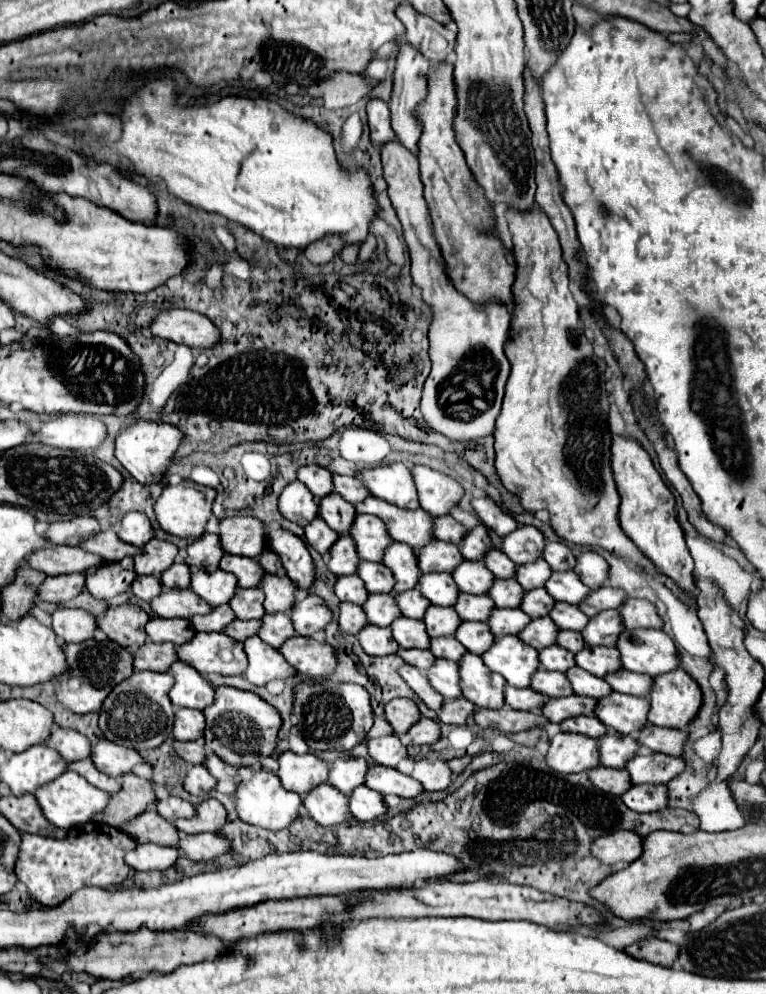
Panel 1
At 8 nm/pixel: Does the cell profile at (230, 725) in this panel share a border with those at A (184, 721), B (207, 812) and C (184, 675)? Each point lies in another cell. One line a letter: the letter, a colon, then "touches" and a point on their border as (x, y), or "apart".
A: touches (204, 722)
B: apart
C: touches (213, 701)

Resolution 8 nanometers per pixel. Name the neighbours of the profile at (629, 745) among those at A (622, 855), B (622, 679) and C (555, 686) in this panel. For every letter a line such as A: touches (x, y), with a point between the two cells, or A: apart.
A: apart
B: apart
C: apart

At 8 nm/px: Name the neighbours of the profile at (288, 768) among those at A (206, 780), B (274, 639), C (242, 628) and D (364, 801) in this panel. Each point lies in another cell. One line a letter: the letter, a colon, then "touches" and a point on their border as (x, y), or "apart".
A: apart
B: apart
C: apart
D: apart

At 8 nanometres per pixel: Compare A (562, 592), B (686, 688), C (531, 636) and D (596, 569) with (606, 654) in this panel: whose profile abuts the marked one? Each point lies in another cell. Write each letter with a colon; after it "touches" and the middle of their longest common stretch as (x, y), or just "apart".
A: apart
B: apart
C: apart
D: apart

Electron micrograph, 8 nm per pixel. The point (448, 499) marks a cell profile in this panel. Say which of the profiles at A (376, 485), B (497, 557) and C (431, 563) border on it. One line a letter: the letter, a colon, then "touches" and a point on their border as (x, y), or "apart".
A: touches (415, 485)
B: apart
C: apart

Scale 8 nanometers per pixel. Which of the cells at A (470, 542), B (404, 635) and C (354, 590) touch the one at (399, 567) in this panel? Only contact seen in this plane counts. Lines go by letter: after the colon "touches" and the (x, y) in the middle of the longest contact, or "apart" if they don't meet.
A: apart
B: apart
C: apart

